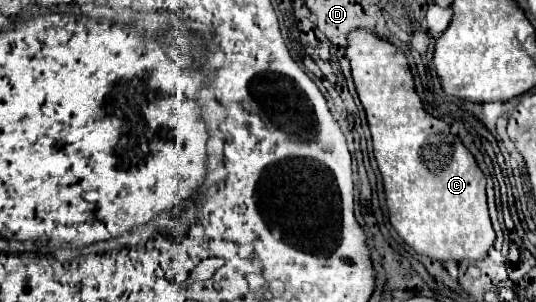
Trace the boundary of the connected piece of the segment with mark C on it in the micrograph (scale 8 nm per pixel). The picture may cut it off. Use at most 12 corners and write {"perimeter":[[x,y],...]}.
{"perimeter":[[405,55],[347,57],[389,221],[419,255],[487,257],[485,175],[423,111]]}

